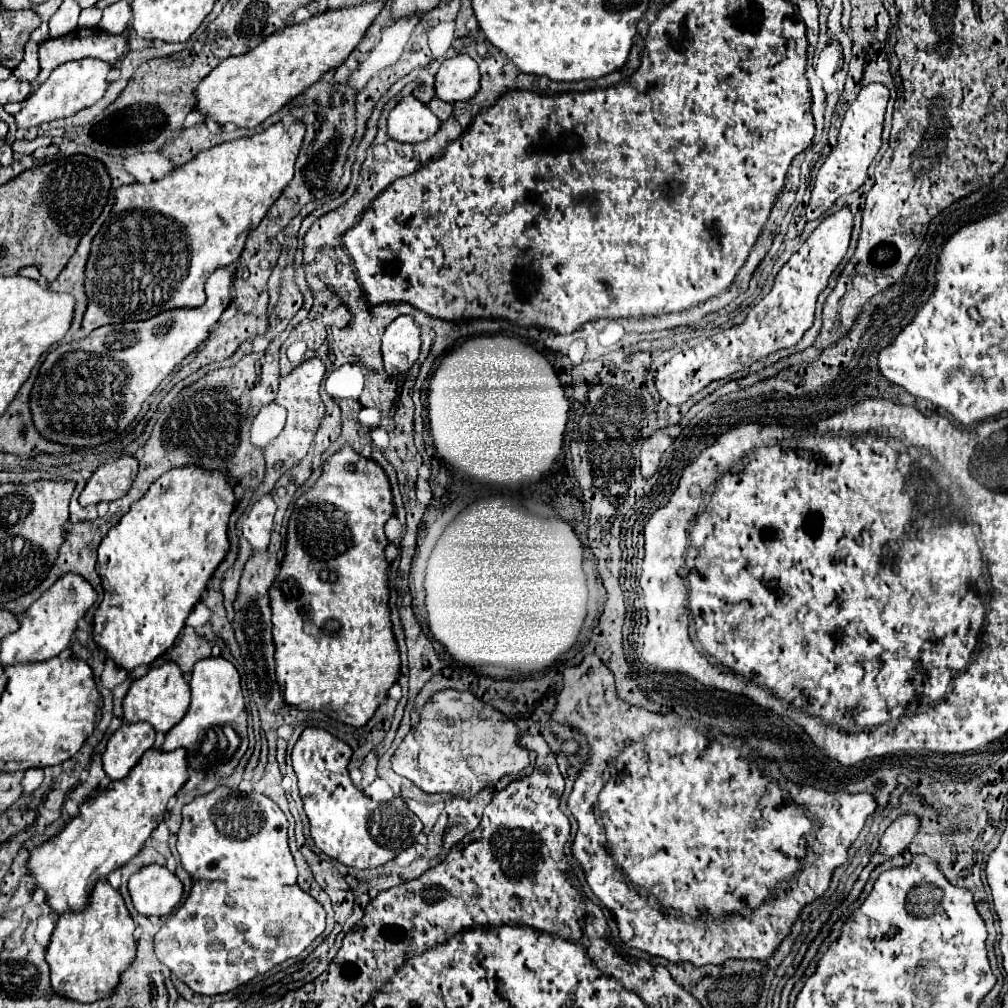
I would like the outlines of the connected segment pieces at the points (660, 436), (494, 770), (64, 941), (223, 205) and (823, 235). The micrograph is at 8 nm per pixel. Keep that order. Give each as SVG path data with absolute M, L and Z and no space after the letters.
M678 425L664 427L664 429L658 429L654 435L650 435L642 443L642 449L640 449L640 463L642 465L640 465L640 469L642 469L642 477L644 479L654 475L654 471L658 469L662 453L672 445L672 441L676 439L678 433L680 433Z
M444 689L422 707L420 723L404 737L390 757L392 769L424 793L450 793L470 799L504 775L516 775L530 765L530 753L520 743L518 725L472 693Z
M100 879L84 911L70 911L58 917L58 925L46 949L54 993L78 1003L94 1003L110 997L116 991L122 973L136 957L136 941L132 933L134 921L124 907L122 895L106 879Z
M300 121L288 127L274 123L258 135L234 139L202 151L182 169L174 169L156 183L132 183L116 189L116 201L92 241L84 269L84 291L88 297L82 319L84 333L92 333L108 323L146 321L170 309L200 307L204 303L206 279L218 267L226 267L240 257L248 231L260 223L268 207L272 207L280 191L290 183L304 133L306 127Z
M848 205L826 217L778 271L772 291L750 309L740 325L712 335L696 347L678 351L668 363L660 365L654 379L660 397L670 405L682 405L684 401L688 401L690 395L704 389L710 381L726 379L738 373L738 365L760 359L784 347L794 347L806 333L806 329L812 327L816 299L848 249L852 221L854 215Z

